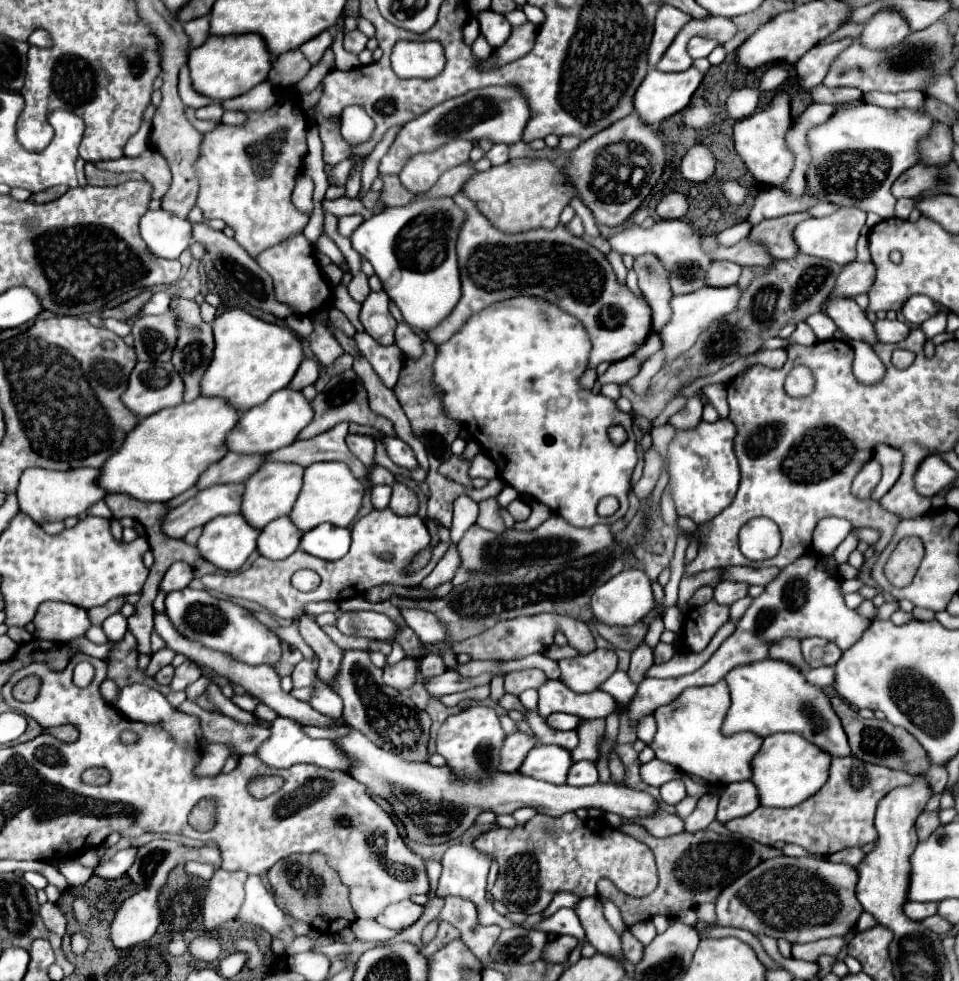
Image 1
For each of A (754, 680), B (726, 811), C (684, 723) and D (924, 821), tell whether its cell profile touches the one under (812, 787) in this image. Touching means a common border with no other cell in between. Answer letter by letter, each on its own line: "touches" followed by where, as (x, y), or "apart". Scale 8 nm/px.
A: touches (803, 737)
B: touches (756, 791)
C: touches (753, 758)
D: apart

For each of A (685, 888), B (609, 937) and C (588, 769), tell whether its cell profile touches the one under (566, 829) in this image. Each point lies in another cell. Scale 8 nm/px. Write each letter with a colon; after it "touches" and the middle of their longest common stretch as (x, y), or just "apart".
A: touches (617, 886)
B: touches (589, 896)
C: apart

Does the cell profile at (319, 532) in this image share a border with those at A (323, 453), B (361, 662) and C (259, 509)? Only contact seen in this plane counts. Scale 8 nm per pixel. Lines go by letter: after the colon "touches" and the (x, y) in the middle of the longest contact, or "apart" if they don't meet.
A: apart
B: apart
C: apart

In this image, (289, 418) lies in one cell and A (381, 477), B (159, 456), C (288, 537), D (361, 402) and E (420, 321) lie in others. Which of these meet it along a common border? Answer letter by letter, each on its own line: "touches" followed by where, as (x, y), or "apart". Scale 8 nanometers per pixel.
A: apart
B: touches (230, 431)
C: apart
D: touches (310, 421)
E: apart

